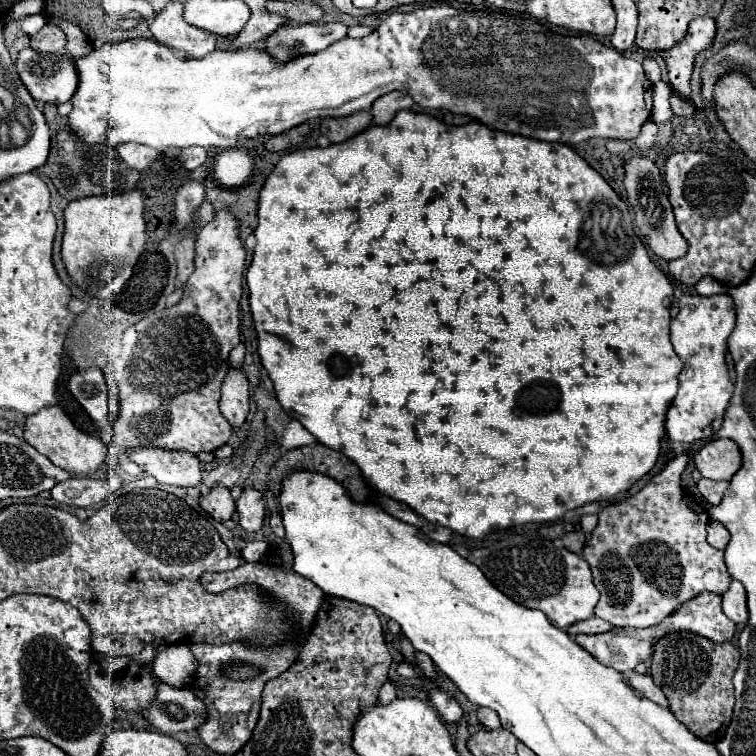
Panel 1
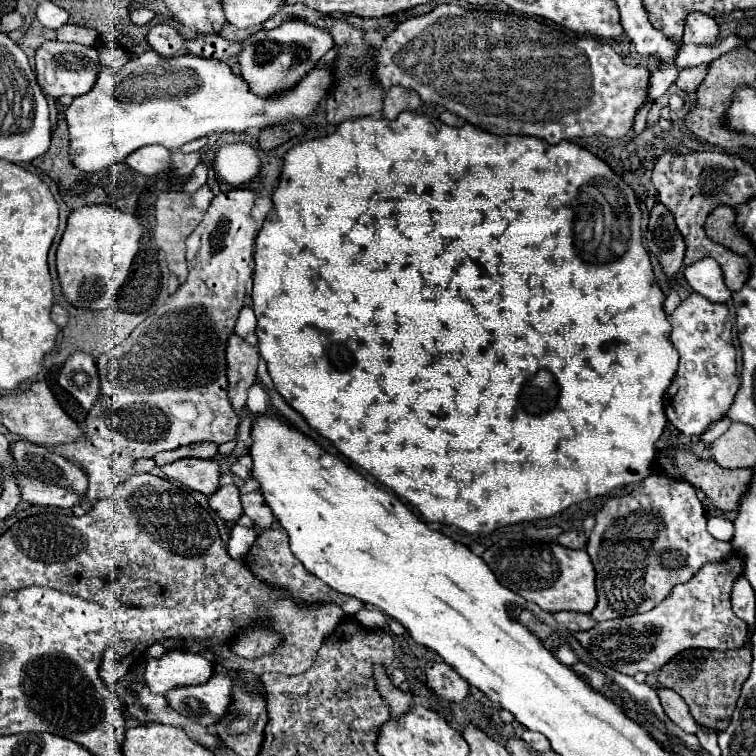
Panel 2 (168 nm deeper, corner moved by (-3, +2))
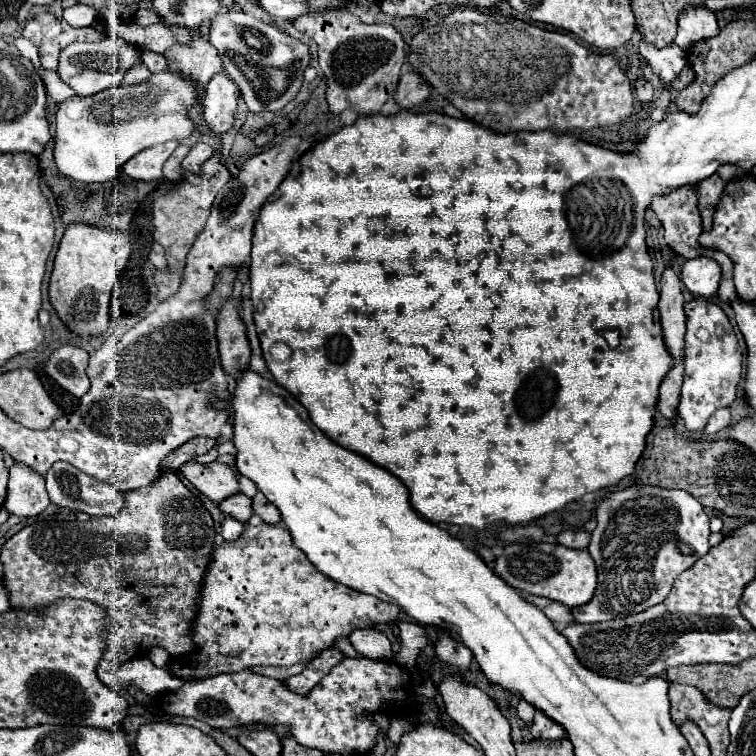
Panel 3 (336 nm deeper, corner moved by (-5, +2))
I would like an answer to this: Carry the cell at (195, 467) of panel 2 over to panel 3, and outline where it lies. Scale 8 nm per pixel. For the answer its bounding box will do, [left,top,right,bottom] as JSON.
[178,462,238,502]

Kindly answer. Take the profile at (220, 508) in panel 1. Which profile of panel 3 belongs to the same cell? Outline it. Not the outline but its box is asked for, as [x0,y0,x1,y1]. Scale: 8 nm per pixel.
[218,492,254,522]

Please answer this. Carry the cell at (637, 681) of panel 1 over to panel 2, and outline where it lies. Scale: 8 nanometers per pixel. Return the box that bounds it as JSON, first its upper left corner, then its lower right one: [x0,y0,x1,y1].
[658,688,698,734]

